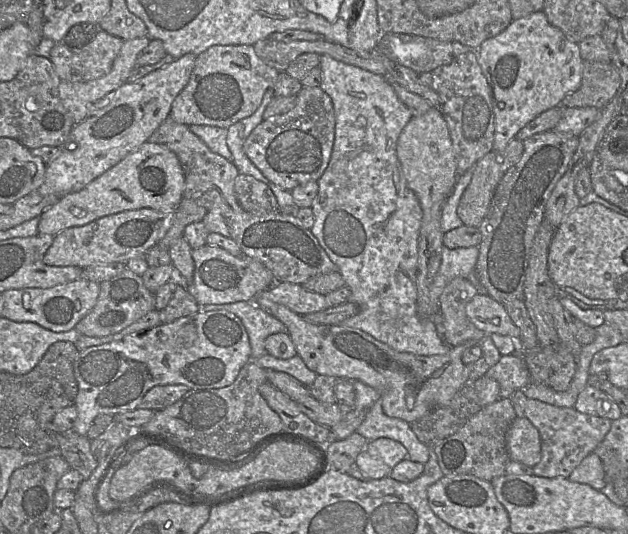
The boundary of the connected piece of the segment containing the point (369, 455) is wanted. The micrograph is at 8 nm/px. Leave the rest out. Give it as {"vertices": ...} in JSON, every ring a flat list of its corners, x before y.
{"vertices":[[383,437,369,441,355,465,366,479,383,479,407,456,407,449,400,442]]}

